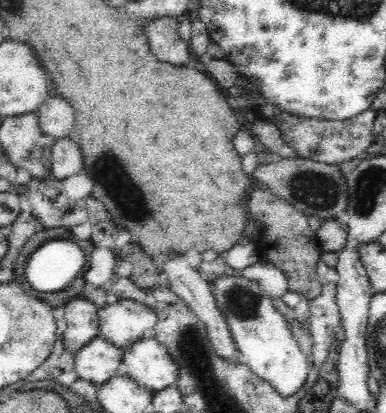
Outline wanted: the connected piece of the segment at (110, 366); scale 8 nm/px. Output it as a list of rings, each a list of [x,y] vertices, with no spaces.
[[[96,335],[75,352],[73,369],[80,378],[101,385],[108,378],[121,373],[122,357],[121,347],[114,346],[104,337]]]

